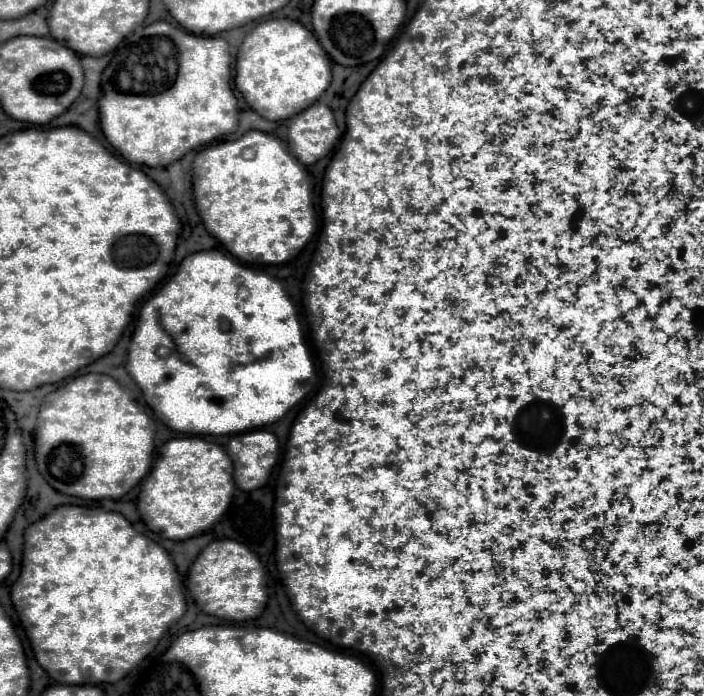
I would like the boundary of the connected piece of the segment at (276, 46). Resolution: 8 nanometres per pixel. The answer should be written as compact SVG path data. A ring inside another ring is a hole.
M265 19L254 25L238 49L234 85L256 113L270 121L282 121L304 111L326 91L332 79L330 65L330 57L302 23Z

